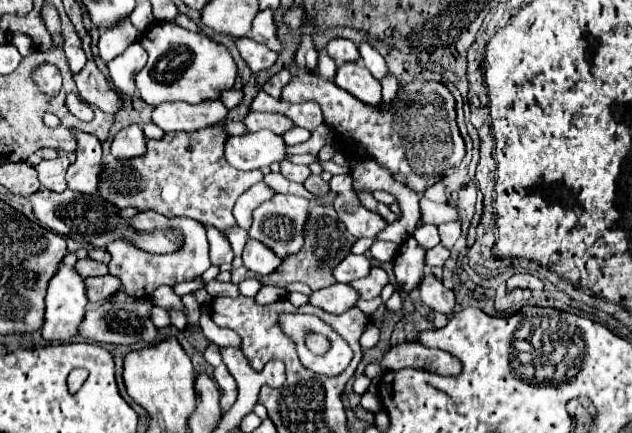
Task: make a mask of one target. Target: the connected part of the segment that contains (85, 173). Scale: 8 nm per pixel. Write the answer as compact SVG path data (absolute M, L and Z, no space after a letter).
M77 131L77 159L67 171L67 185L79 193L97 193L99 177L103 171L101 143L93 135Z

